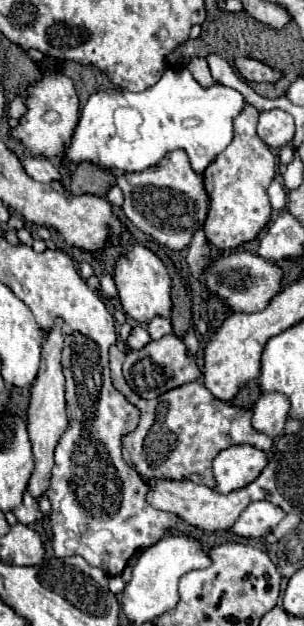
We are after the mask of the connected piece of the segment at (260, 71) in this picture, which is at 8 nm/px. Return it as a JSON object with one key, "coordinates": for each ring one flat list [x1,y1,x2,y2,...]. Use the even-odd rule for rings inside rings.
{"coordinates":[[243,57,243,59,235,61,235,65,237,65,239,73,243,75,243,79,247,79,247,81,269,81,269,83,275,83,281,77,279,71,275,71,275,69,259,63,259,61,253,61,253,59,245,59]]}

